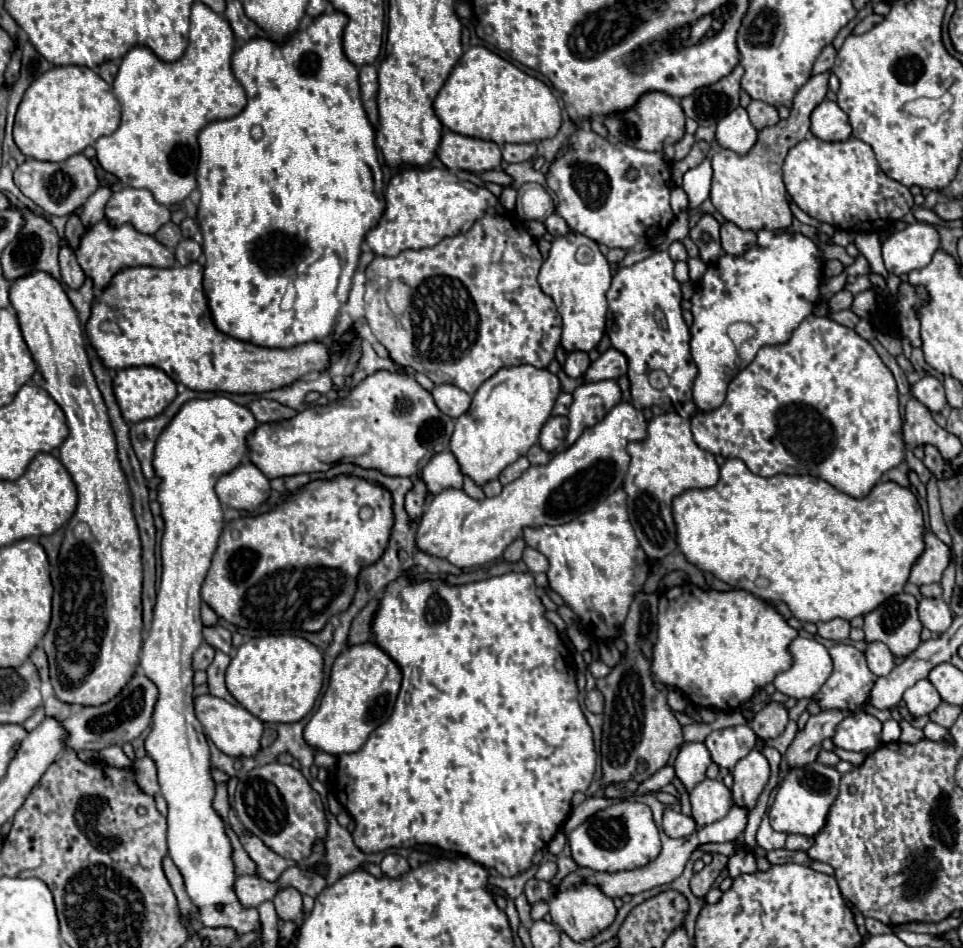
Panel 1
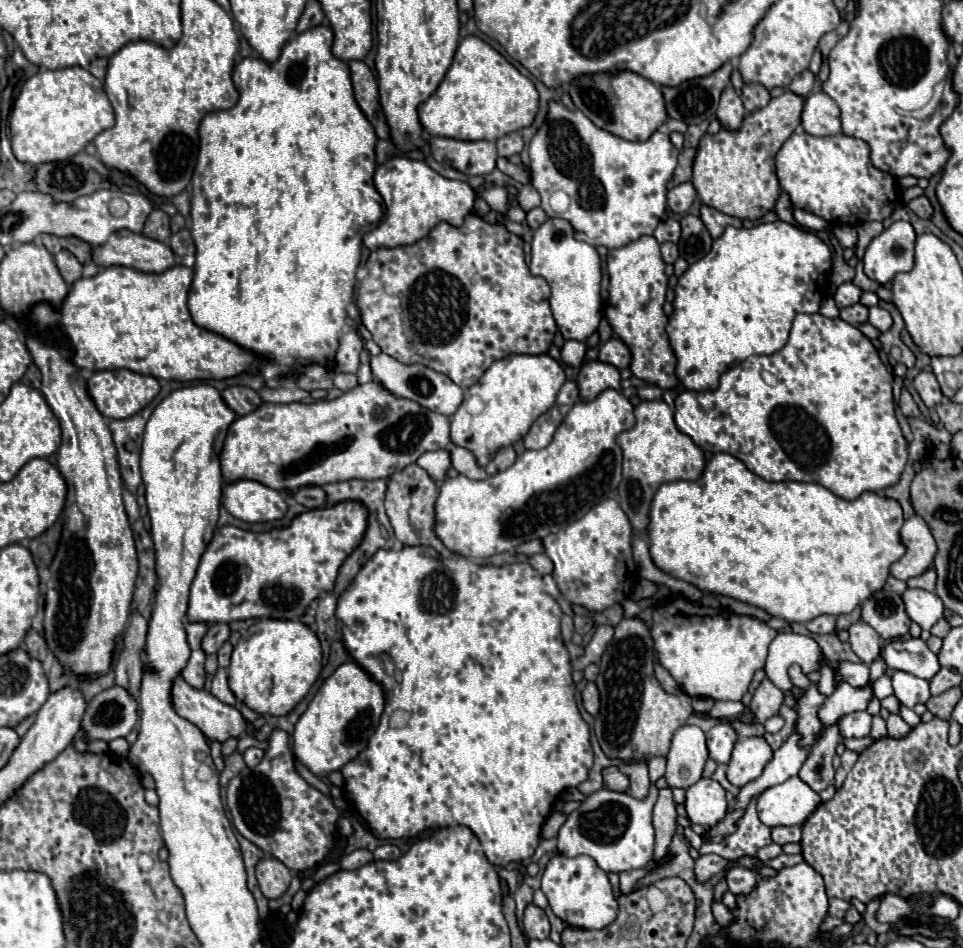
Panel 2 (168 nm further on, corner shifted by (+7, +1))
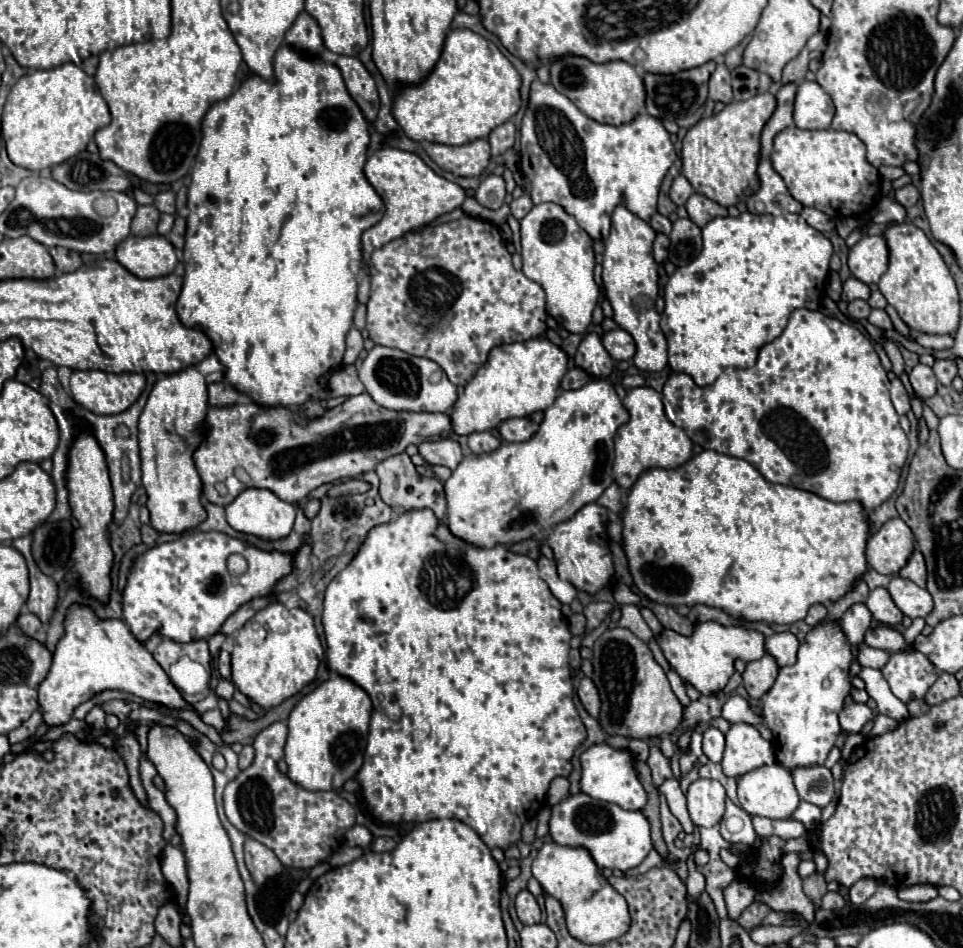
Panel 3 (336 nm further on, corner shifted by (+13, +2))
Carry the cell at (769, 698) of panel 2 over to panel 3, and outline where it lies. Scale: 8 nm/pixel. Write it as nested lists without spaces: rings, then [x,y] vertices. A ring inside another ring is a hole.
[[[764,654],[764,658],[746,664],[746,672],[742,674],[744,678],[744,688],[750,698],[760,700],[776,682],[778,666],[772,656]]]

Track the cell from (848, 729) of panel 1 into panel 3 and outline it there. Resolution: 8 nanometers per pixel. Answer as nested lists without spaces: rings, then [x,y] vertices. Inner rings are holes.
[[[852,702],[850,706],[846,706],[840,714],[840,726],[844,732],[852,734],[852,732],[862,732],[862,728],[866,726],[866,722],[874,716],[874,712],[866,706],[866,704],[858,704]]]

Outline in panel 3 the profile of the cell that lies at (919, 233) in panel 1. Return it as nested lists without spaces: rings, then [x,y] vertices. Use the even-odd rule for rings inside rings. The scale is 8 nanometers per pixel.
[[[862,236],[862,240],[850,250],[848,266],[864,284],[876,284],[888,270],[888,244],[882,236]]]

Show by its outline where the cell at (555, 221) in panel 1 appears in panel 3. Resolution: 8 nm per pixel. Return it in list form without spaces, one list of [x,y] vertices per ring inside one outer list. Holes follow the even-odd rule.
[[[524,194],[524,196],[520,196],[520,198],[516,198],[516,200],[512,200],[512,204],[510,204],[510,210],[512,210],[512,216],[514,218],[518,218],[518,220],[522,220],[530,210],[532,210],[532,200],[530,200],[530,196],[528,194]]]

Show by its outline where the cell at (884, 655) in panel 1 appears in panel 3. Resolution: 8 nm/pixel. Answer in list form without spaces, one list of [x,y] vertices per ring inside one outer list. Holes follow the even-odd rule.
[[[854,604],[852,608],[846,610],[846,614],[840,620],[844,636],[852,646],[864,644],[864,634],[870,628],[870,622],[872,622],[872,614],[866,608],[866,604]]]

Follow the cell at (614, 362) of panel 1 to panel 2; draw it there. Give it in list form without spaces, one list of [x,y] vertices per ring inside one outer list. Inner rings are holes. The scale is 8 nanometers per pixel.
[[[612,337],[608,339],[598,353],[598,359],[604,359],[604,363],[612,363],[616,369],[624,369],[630,365],[632,361],[632,353],[628,349],[628,345],[620,339],[620,337]]]

